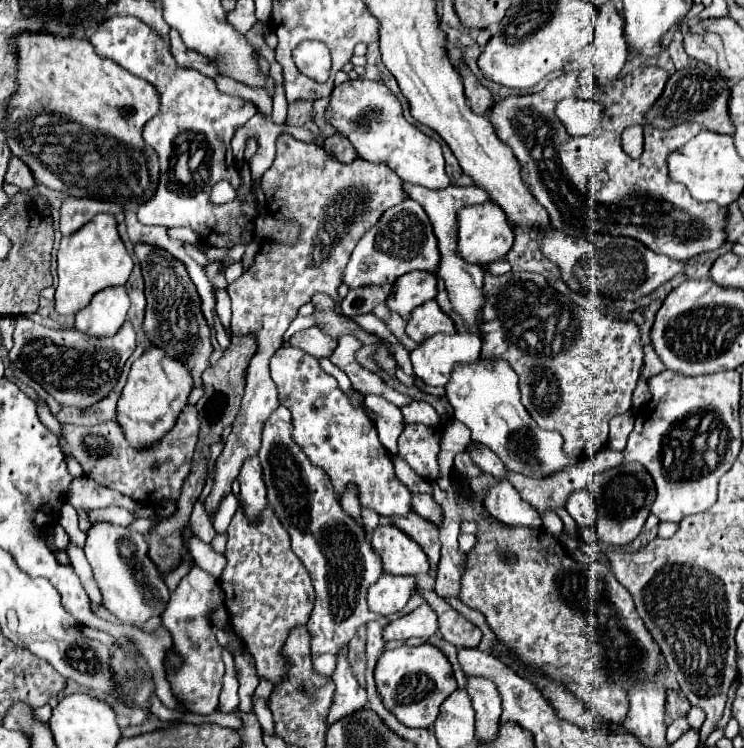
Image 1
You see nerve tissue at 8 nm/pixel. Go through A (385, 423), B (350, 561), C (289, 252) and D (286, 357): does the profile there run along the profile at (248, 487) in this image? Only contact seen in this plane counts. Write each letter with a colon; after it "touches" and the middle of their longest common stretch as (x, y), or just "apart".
A: apart
B: touches (263, 479)
C: touches (241, 464)
D: apart

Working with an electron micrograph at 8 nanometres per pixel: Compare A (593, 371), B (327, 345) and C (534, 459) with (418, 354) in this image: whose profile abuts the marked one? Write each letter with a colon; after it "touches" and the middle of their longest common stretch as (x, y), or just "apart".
A: touches (481, 346)
B: apart
C: touches (459, 363)

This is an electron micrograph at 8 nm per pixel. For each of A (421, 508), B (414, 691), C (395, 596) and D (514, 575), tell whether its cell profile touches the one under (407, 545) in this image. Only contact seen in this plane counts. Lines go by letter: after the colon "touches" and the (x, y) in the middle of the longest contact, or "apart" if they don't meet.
A: apart
B: apart
C: touches (398, 575)
D: apart

